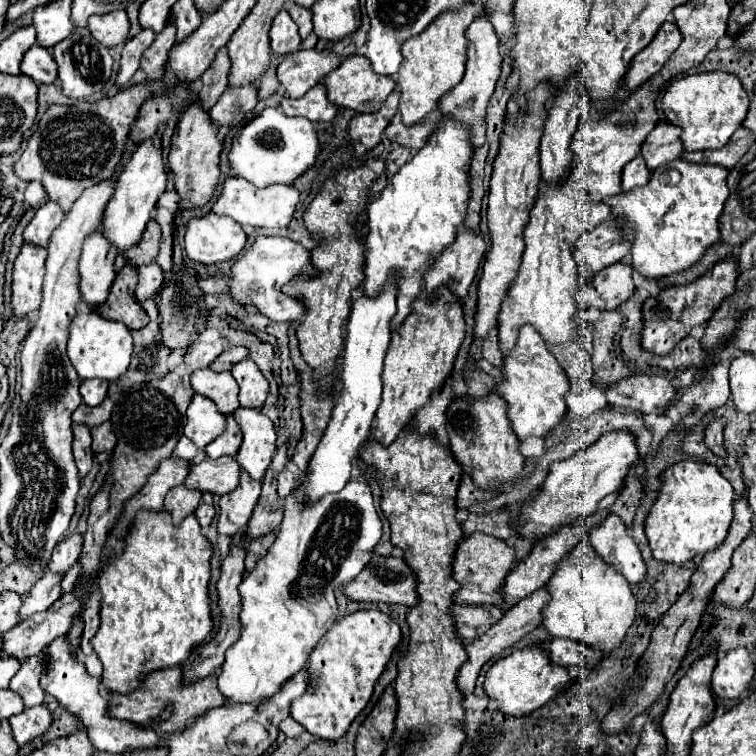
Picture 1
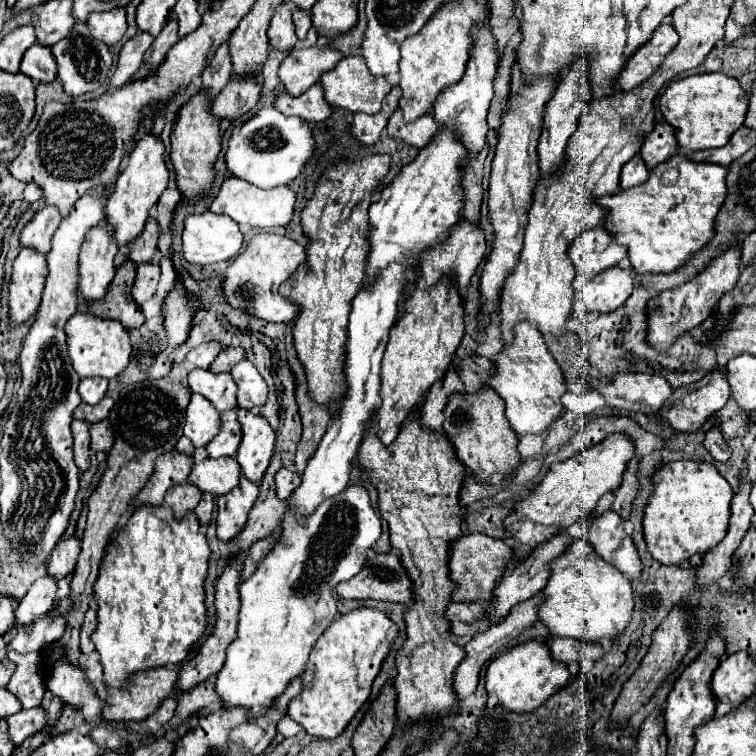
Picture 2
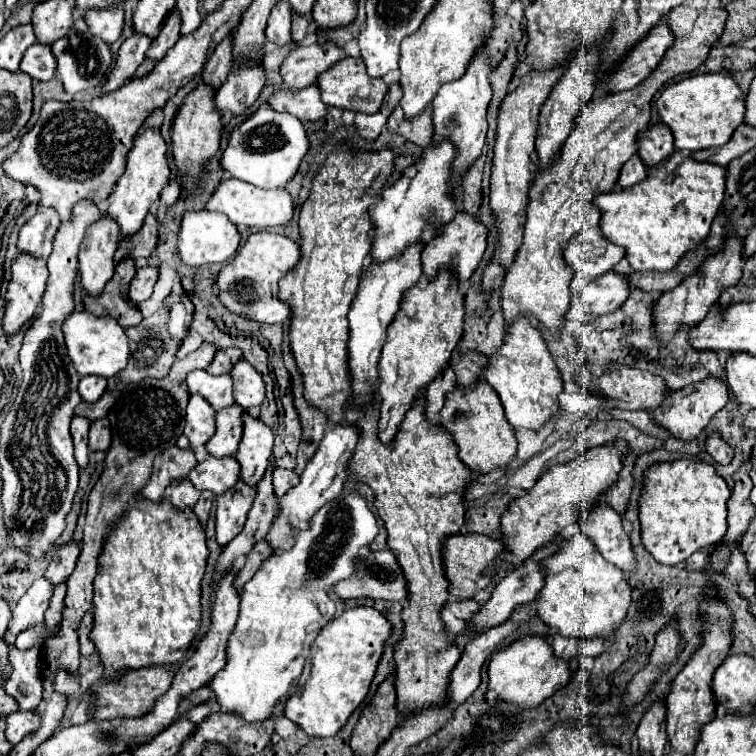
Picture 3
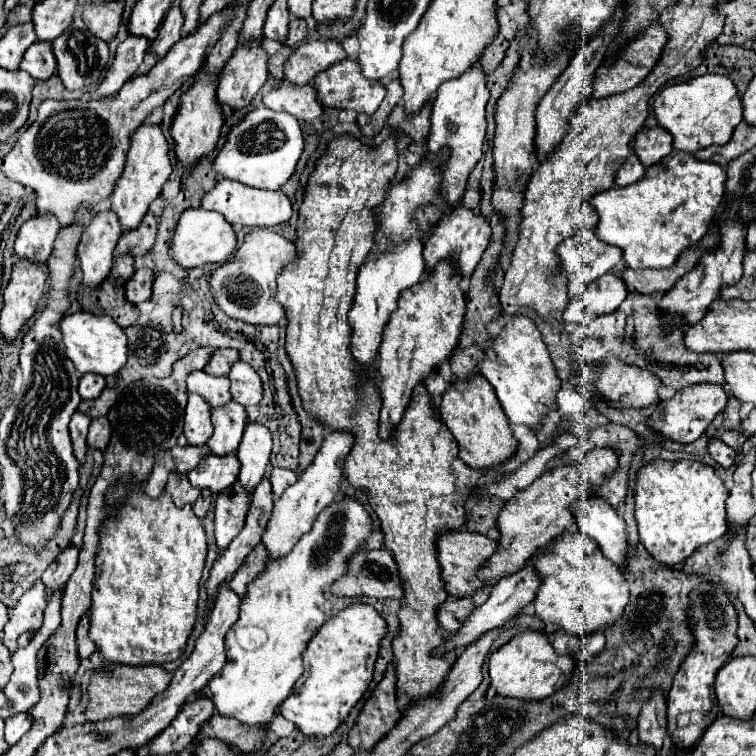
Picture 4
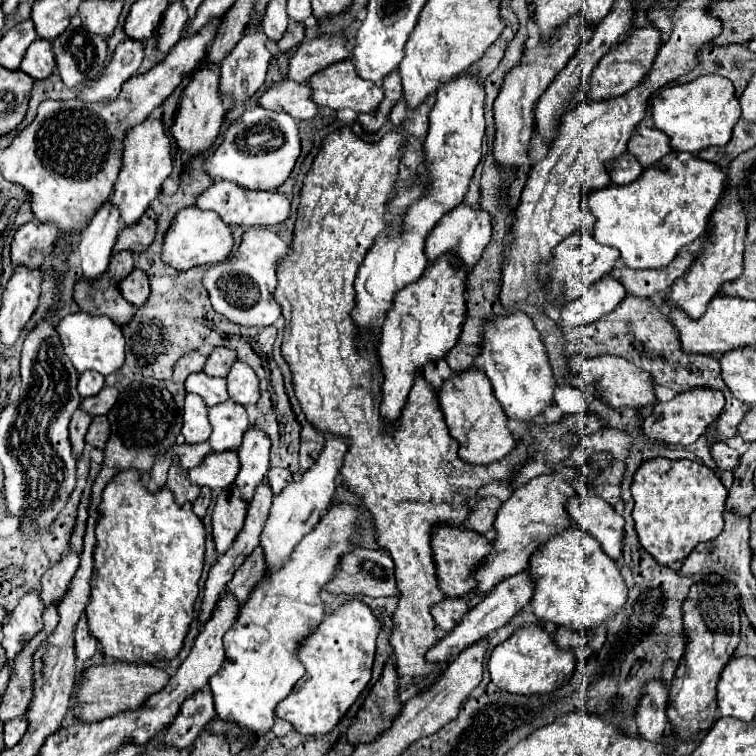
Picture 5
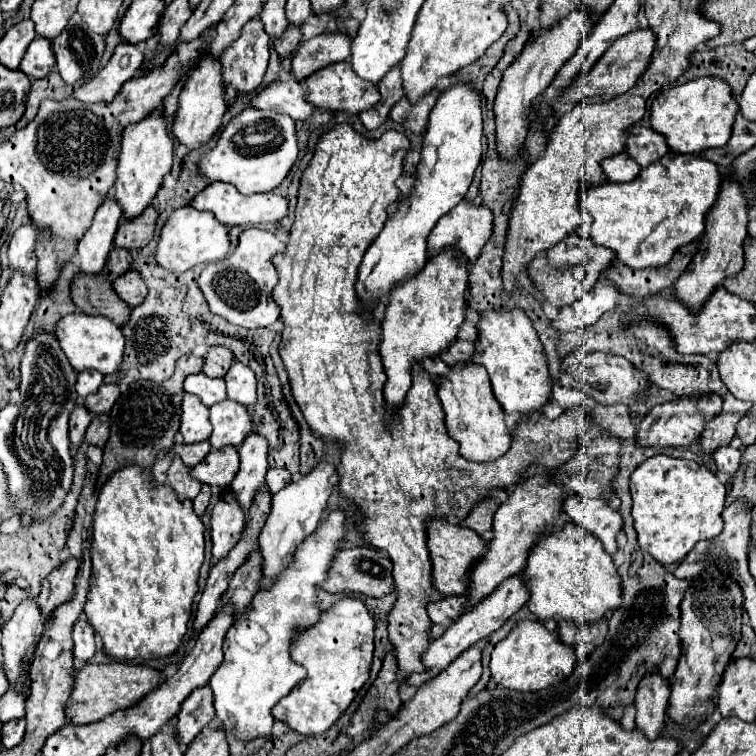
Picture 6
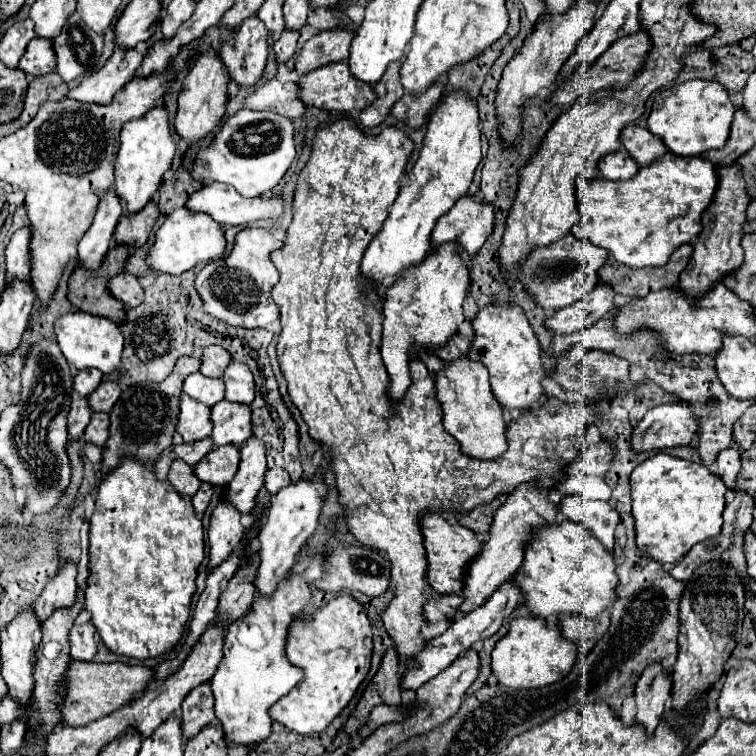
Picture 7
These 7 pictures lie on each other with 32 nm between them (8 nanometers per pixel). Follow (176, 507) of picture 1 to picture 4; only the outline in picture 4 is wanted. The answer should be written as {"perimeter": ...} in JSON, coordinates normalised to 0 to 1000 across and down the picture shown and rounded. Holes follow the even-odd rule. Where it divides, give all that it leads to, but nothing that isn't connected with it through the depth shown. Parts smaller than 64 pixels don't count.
{"perimeter":[[[228,627],[220,640],[220,651],[228,656],[228,664],[235,667],[238,672],[243,672],[246,667],[257,667],[265,656],[265,648],[257,646],[251,640],[251,635],[246,635],[246,627],[241,627],[241,630]]]}

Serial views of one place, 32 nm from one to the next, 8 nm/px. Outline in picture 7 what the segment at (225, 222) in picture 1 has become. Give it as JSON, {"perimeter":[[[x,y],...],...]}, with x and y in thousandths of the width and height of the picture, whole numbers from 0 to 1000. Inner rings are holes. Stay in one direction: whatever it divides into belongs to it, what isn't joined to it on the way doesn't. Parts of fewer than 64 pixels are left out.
{"perimeter":[[[235,275],[230,278],[212,304],[206,307],[206,320],[198,328],[198,336],[193,339],[196,352],[201,352],[209,360],[222,360],[222,362],[241,362],[259,349],[275,349],[283,344],[291,344],[299,333],[299,315],[296,315],[296,302],[280,291],[280,286],[267,283],[267,280],[254,280],[249,275]]]}

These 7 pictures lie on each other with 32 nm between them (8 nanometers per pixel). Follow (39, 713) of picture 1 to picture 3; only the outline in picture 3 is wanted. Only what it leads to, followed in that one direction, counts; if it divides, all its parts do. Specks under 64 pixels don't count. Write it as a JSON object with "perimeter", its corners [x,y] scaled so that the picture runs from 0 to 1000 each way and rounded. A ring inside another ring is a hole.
{"perimeter":[[[34,939],[34,942],[19,942],[8,950],[8,976],[13,984],[24,984],[32,974],[53,963],[56,947],[48,939]]]}

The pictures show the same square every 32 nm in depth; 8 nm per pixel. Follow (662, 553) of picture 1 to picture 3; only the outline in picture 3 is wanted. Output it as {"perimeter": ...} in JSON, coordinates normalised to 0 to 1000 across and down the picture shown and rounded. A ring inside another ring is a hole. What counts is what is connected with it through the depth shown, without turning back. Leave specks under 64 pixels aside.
{"perimeter":[[[894,608],[865,614],[854,624],[854,646],[847,659],[847,693],[849,693],[849,717],[854,728],[881,749],[894,749],[907,743],[918,730],[950,720],[960,709],[963,698],[963,661],[968,648],[960,635],[947,627],[942,614],[915,611],[915,608]]]}

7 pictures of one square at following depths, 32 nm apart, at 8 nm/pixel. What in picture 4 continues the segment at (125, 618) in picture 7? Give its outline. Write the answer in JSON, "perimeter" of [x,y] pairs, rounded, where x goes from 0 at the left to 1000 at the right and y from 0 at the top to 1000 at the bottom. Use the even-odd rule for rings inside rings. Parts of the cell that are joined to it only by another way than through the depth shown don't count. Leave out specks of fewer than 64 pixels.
{"perimeter":[[[153,643],[143,648],[143,667],[159,664],[161,656],[167,656],[167,661],[156,672],[156,680],[143,685],[132,706],[119,804],[119,844],[143,878],[220,878],[241,868],[259,828],[265,765],[275,733],[270,696],[262,683],[257,683],[254,669],[233,672],[222,653],[201,661],[188,651],[188,646],[169,648],[164,643]]]}

